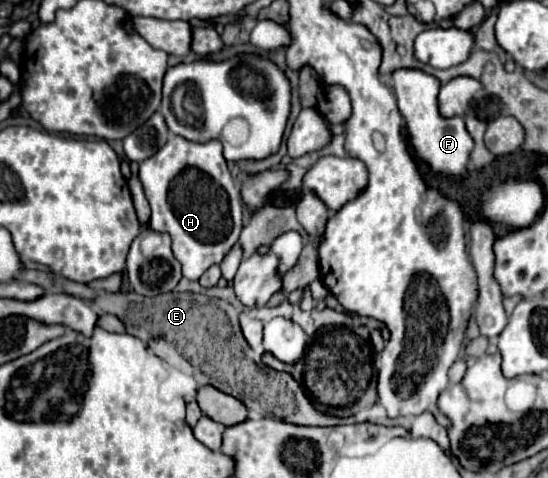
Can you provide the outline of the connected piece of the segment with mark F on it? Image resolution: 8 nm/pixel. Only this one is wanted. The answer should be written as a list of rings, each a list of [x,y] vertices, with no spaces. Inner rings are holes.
[[[399,69],[393,73],[393,91],[397,95],[399,111],[405,119],[413,155],[419,161],[427,163],[433,173],[439,173],[451,181],[457,181],[467,171],[467,161],[473,149],[473,139],[467,133],[465,121],[461,117],[443,117],[439,113],[439,101],[437,101],[439,87],[441,83],[435,77],[419,69]]]

